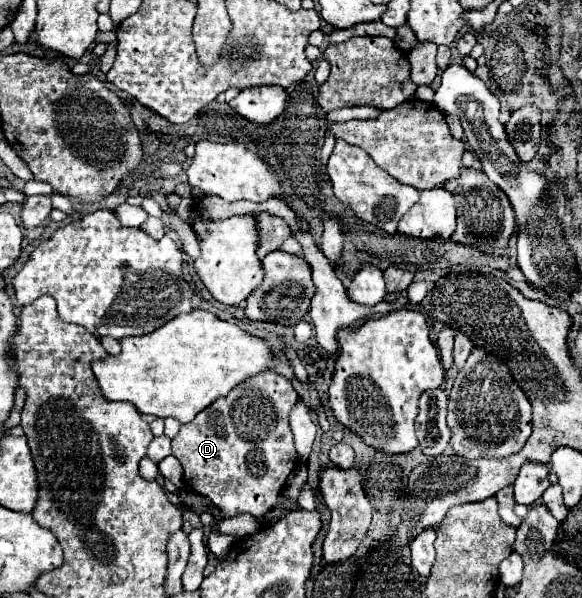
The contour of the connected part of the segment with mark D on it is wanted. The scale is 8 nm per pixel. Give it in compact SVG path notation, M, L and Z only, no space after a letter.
M264 371L232 389L228 397L222 397L204 411L200 411L194 421L180 425L178 435L172 439L172 455L180 459L186 483L196 493L208 497L216 507L220 507L224 517L234 517L242 513L250 513L254 517L266 515L276 505L276 497L284 481L298 465L298 455L290 429L290 411L296 407L298 399L300 397L296 389L286 377L274 371Z

